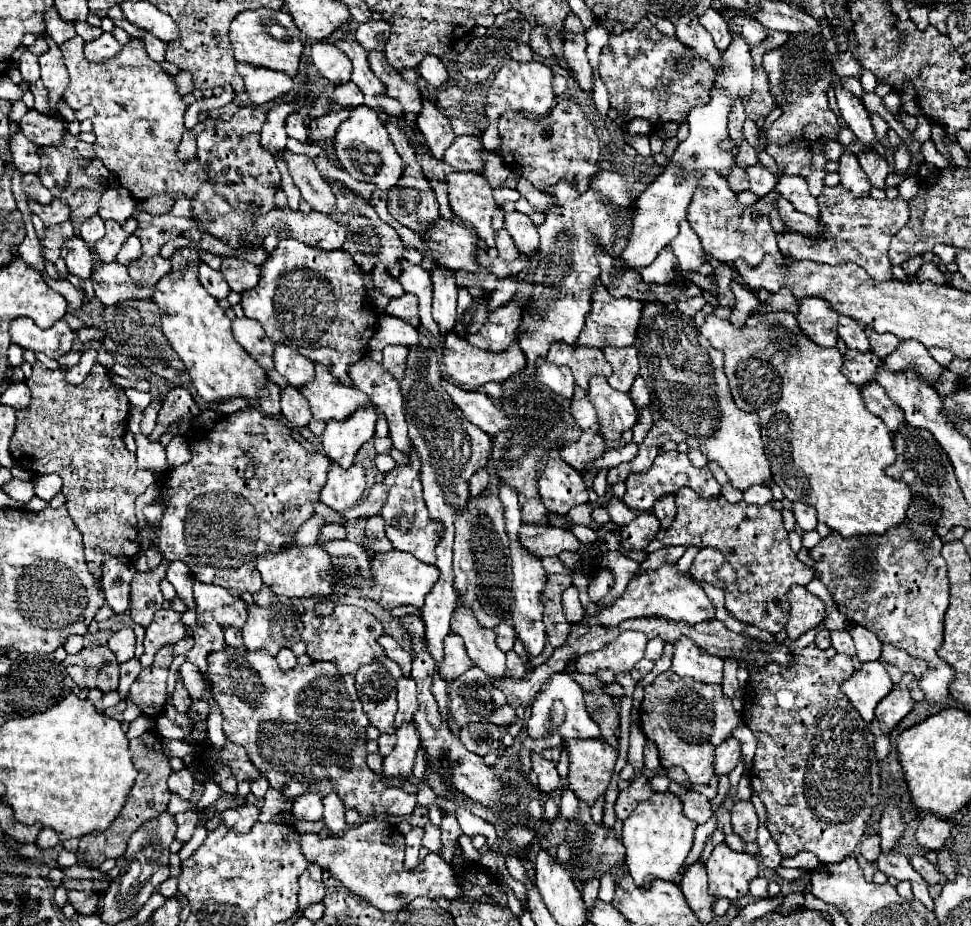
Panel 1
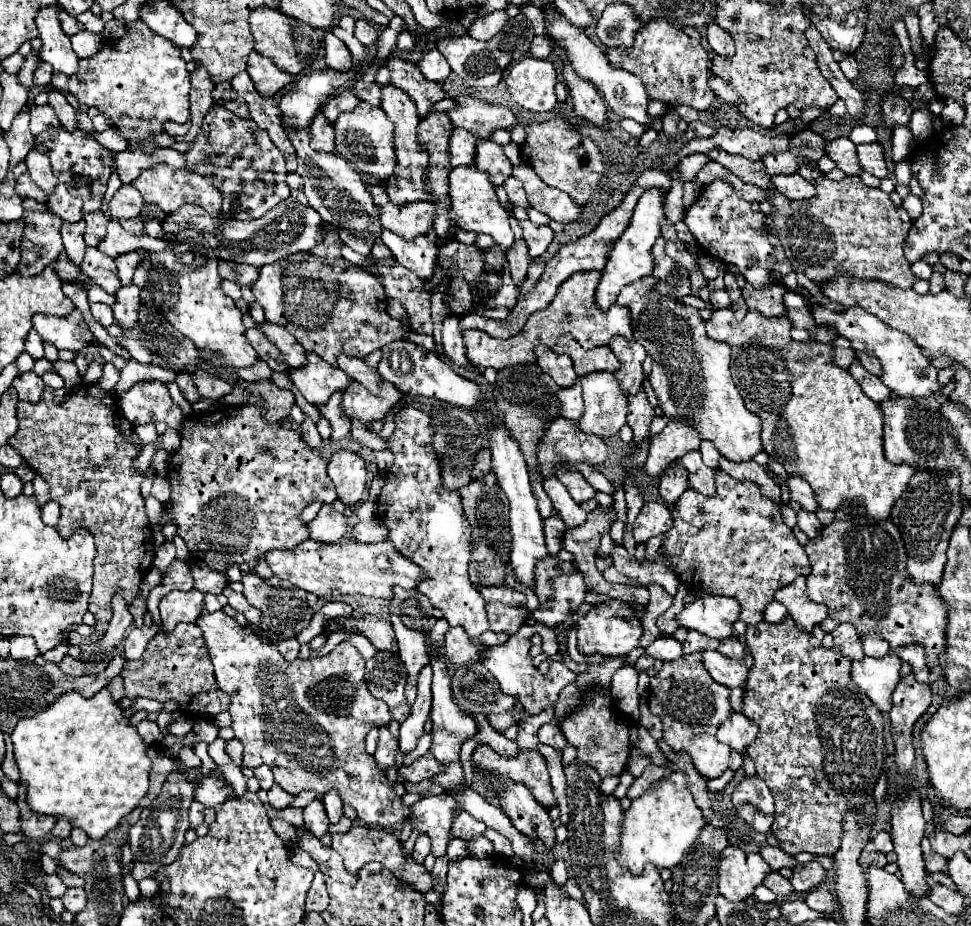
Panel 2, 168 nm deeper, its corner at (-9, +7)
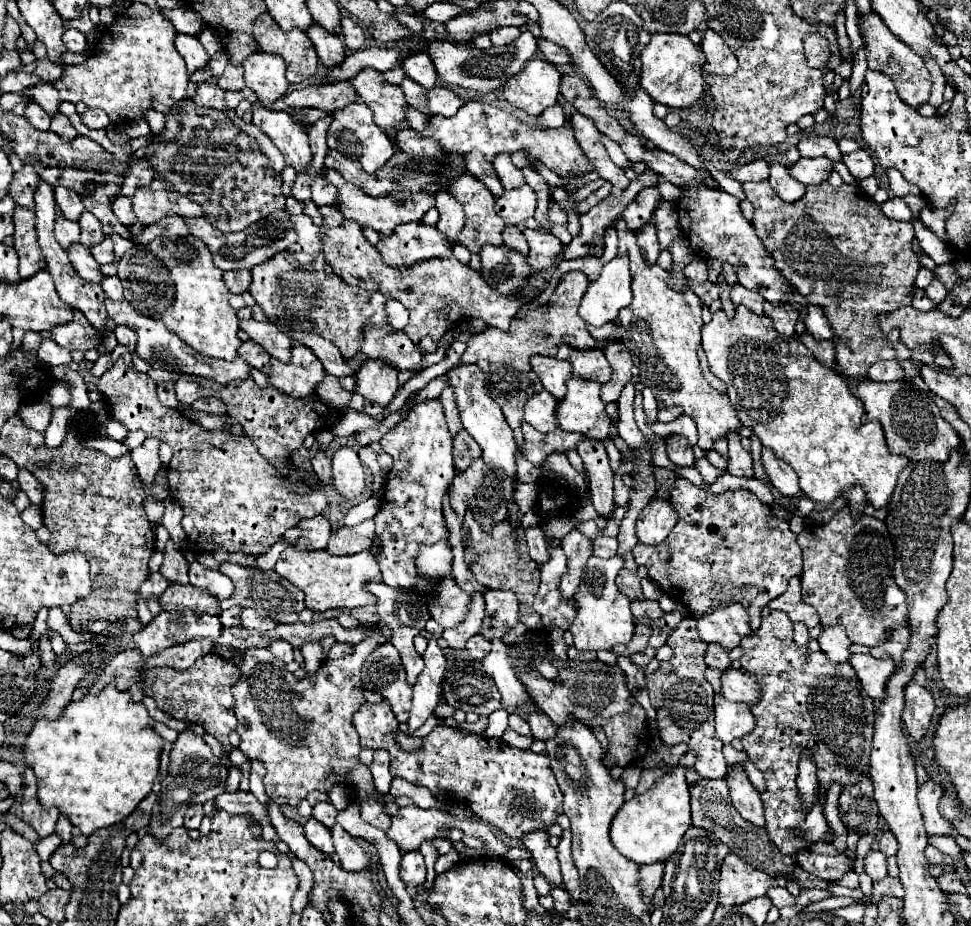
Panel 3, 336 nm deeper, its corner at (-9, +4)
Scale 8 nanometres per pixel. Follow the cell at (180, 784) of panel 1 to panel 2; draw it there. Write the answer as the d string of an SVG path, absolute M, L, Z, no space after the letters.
M203 778L195 786L195 800L199 800L205 806L217 806L233 796L233 790L227 782L215 780L215 778Z

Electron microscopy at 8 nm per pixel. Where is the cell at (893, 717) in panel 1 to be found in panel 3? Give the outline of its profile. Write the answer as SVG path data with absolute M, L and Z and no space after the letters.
M909 683L905 687L903 723L913 741L919 741L927 733L933 709L935 709L935 701L925 687L917 683Z

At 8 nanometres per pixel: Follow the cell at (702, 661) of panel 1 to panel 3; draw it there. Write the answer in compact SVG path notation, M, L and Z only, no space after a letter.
M727 669L721 675L721 693L729 701L755 705L761 697L761 689L757 685L757 679L745 671L745 669Z

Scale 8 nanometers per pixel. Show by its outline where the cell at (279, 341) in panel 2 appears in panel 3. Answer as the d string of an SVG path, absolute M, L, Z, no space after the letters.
M241 319L239 329L249 335L251 341L259 343L265 351L269 351L271 357L287 363L291 359L291 339L279 327L271 321L259 323L255 319Z

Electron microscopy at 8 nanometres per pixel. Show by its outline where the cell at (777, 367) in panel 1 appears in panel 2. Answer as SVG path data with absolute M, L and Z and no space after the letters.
M777 282L769 284L769 288L753 288L751 284L745 284L743 296L747 306L753 310L749 310L743 320L735 320L731 308L715 310L705 322L707 336L713 340L723 340L731 346L731 376L747 410L763 420L763 450L775 462L783 464L789 476L801 476L807 480L823 510L837 512L845 506L845 512L853 514L853 508L863 508L861 516L887 520L895 500L901 498L915 470L907 464L887 462L883 452L883 412L865 396L859 382L851 378L847 370L835 366L833 346L823 342L797 342L789 336L791 320L783 316L787 314L787 306L783 304L785 292L787 288Z

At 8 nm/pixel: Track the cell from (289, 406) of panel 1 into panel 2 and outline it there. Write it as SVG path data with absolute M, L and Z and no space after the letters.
M305 416L305 422L301 424L301 436L303 436L303 440L311 446L311 448L319 448L321 446L321 436L319 436L319 432L317 432L317 426L315 426L315 422L309 418L309 416Z

